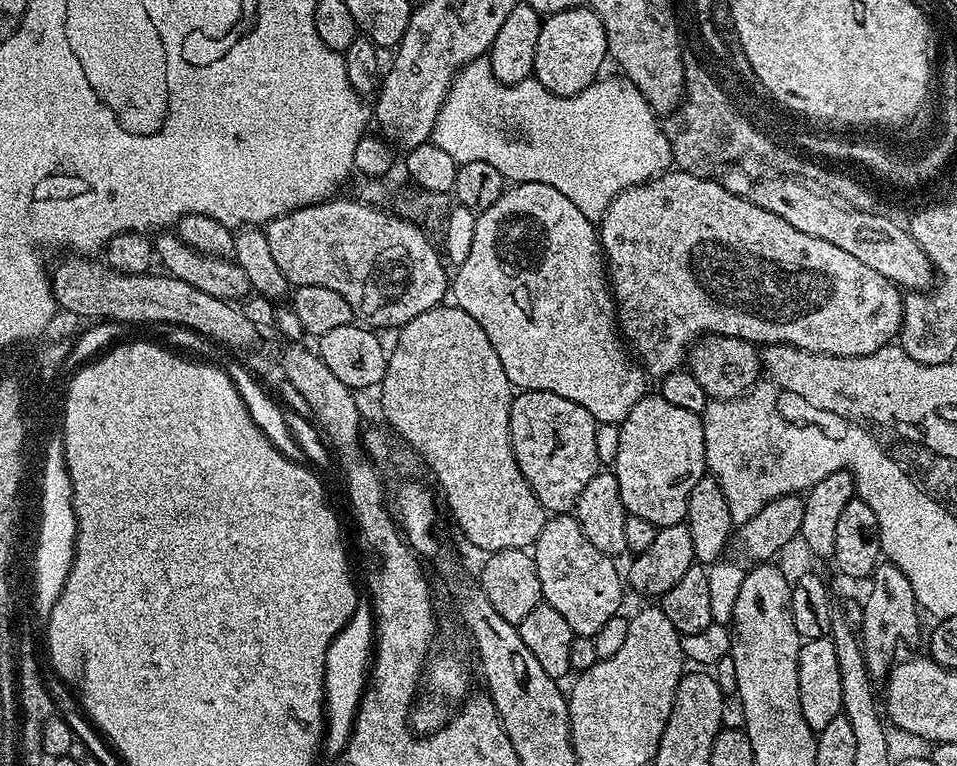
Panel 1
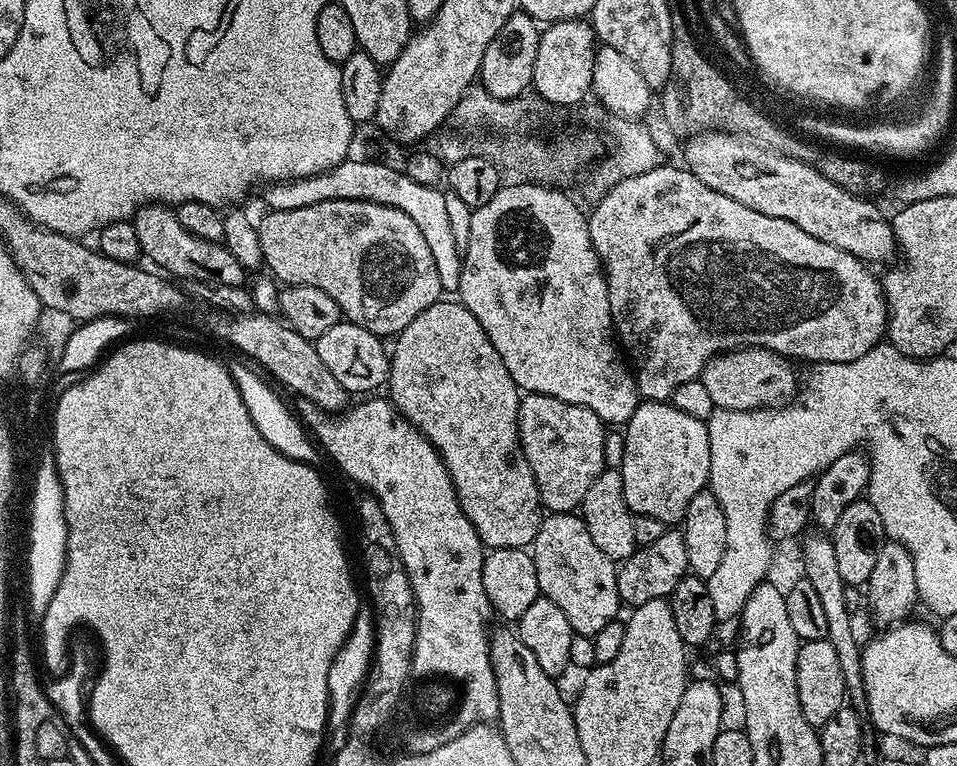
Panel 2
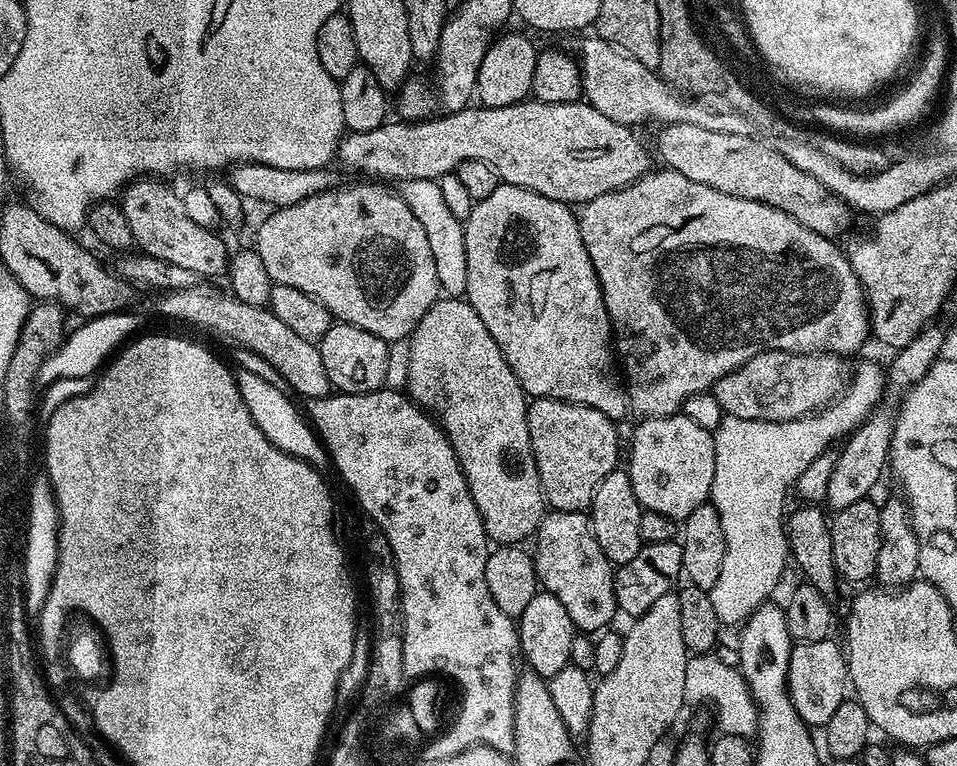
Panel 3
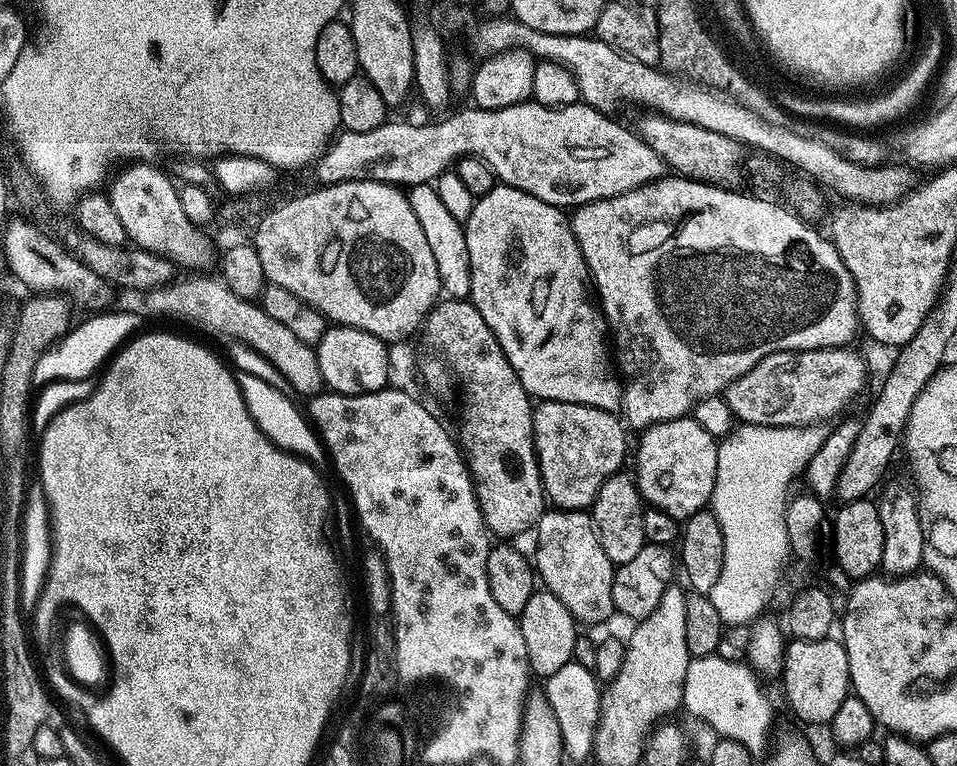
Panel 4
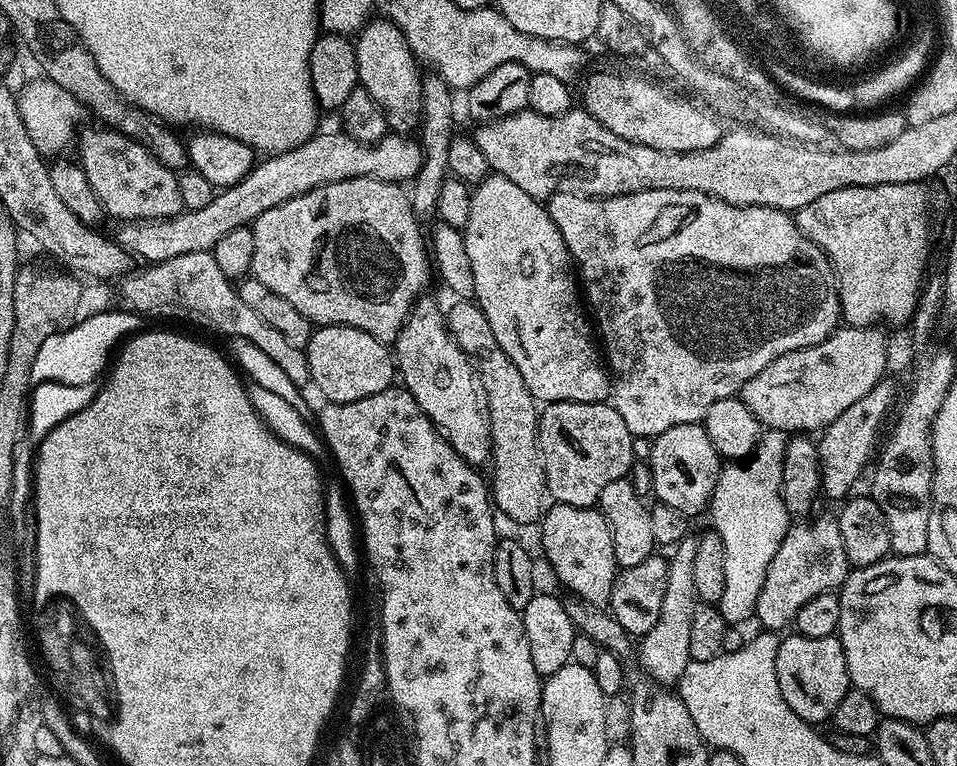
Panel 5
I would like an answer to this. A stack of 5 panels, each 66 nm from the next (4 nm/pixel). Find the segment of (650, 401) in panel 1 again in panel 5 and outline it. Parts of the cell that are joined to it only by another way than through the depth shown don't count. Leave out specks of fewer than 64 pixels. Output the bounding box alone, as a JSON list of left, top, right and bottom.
[648,423,722,518]

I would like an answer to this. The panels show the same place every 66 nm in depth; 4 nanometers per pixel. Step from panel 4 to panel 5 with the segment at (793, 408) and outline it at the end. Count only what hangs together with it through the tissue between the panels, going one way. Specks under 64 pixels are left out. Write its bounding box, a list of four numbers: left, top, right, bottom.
[738,327,888,434]

